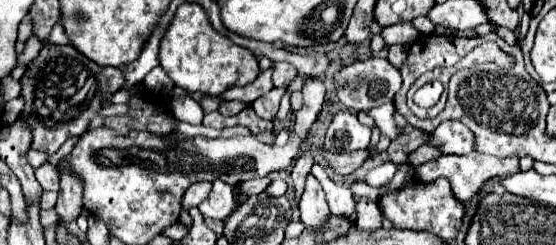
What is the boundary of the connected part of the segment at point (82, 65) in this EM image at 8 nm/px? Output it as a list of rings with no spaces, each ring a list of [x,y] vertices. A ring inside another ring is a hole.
[[[49,44],[43,46],[41,54],[29,64],[29,70],[21,78],[21,84],[21,96],[25,100],[25,110],[21,116],[33,126],[31,148],[55,154],[67,138],[81,136],[87,130],[89,120],[97,116],[101,102],[123,86],[123,76],[119,68],[101,68],[69,44]]]

